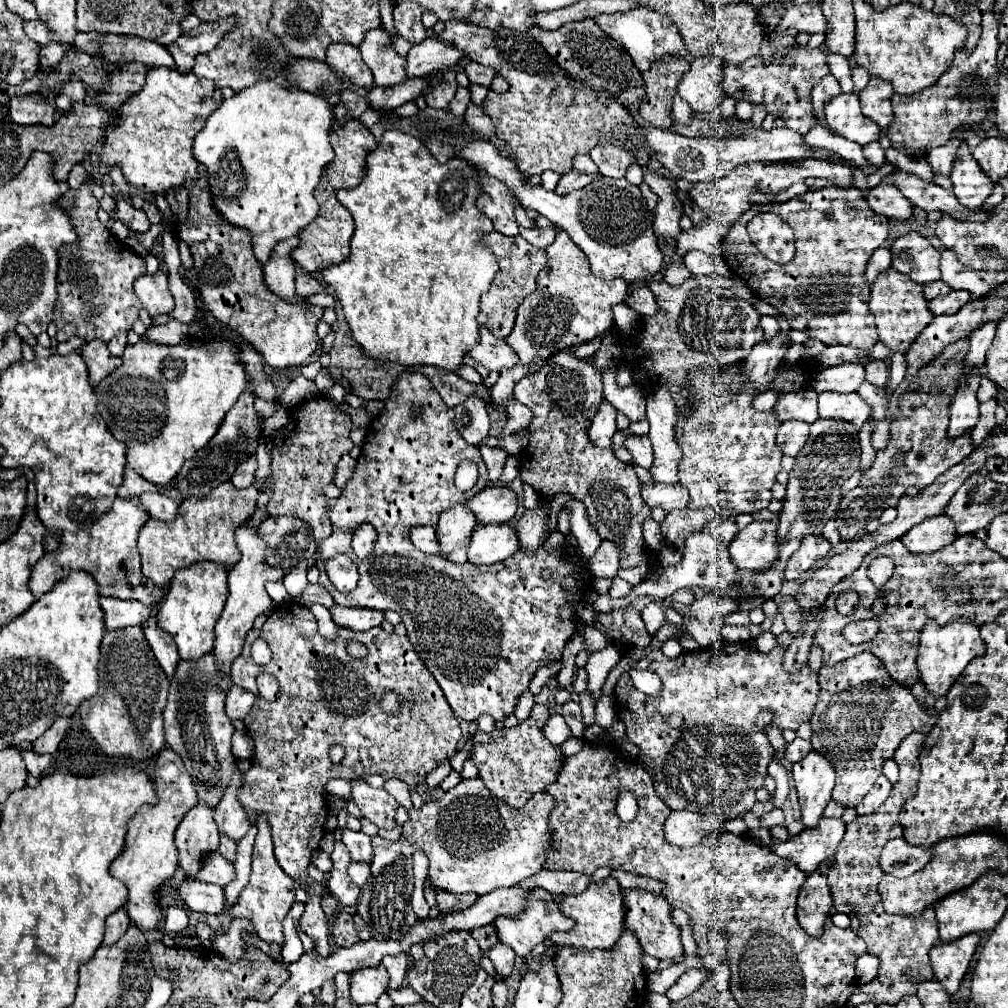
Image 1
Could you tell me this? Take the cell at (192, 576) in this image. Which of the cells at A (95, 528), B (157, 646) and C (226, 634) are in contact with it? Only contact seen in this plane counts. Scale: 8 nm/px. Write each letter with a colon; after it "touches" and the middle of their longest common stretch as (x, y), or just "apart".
A: touches (163, 599)
B: touches (172, 639)
C: touches (222, 610)

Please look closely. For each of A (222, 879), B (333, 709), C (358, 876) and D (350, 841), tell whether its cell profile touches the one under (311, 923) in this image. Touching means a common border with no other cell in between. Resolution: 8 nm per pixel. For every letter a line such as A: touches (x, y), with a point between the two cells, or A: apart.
A: apart
B: touches (311, 890)
C: apart
D: apart

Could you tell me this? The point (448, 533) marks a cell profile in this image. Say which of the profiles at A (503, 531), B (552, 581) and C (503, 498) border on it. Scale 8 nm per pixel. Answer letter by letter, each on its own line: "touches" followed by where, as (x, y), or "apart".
A: touches (470, 535)
B: touches (448, 507)
C: touches (472, 511)

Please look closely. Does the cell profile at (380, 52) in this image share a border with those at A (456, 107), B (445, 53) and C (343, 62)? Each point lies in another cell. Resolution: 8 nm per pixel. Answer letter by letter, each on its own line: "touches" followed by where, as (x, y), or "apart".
A: apart
B: touches (405, 67)
C: touches (366, 65)

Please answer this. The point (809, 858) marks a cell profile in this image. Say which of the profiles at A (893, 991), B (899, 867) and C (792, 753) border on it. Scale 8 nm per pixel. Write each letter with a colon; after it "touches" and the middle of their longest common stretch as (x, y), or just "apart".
A: touches (840, 842)
B: apart
C: apart

